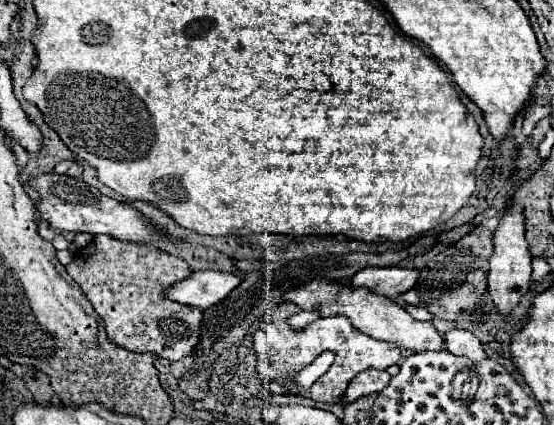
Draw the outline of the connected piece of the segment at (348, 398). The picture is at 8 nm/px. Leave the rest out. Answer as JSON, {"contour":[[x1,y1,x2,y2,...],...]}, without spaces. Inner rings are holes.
{"contour":[[364,371,358,377,354,377,354,381,350,383,350,387,344,393,344,403,352,403,360,397,368,397,372,393,380,393,390,381,388,371]]}

